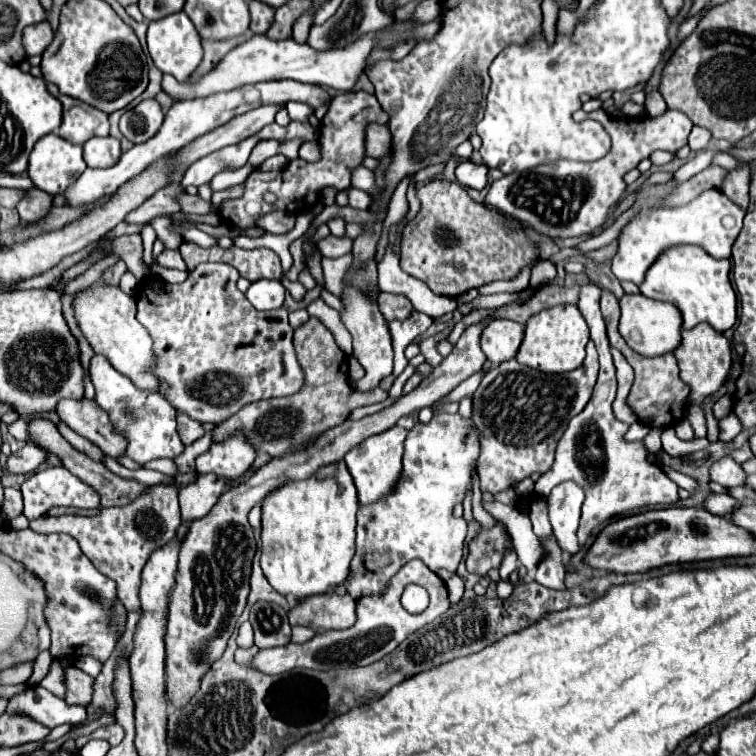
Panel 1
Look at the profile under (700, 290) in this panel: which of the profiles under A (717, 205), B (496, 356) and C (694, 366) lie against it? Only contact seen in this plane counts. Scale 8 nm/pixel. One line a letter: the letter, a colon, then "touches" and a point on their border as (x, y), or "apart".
A: touches (684, 245)
B: apart
C: touches (705, 322)

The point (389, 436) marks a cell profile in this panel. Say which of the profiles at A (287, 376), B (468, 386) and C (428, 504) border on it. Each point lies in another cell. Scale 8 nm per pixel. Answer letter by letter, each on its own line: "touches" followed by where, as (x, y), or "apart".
A: apart
B: apart
C: touches (400, 476)

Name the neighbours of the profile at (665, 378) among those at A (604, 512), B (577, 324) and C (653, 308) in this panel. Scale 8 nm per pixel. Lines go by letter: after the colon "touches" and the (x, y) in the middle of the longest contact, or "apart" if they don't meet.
A: touches (603, 318)
B: apart
C: touches (627, 343)

